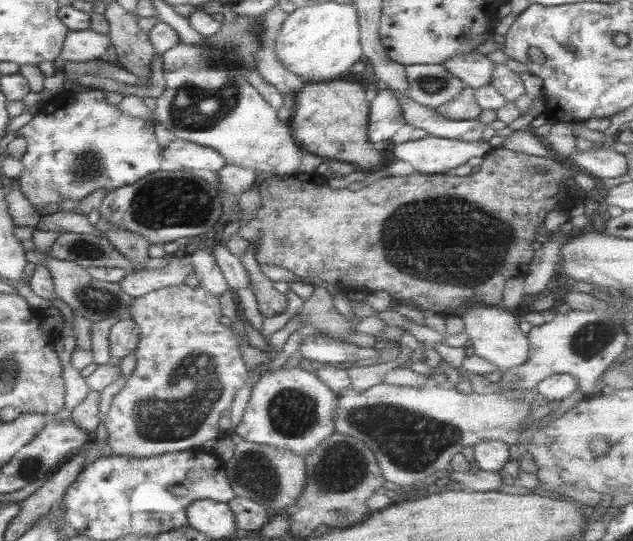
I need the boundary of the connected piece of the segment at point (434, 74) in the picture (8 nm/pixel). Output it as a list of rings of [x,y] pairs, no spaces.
[[[411,64],[405,66],[405,71],[409,98],[426,108],[450,103],[466,87],[441,64]]]

